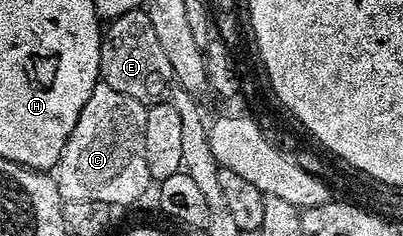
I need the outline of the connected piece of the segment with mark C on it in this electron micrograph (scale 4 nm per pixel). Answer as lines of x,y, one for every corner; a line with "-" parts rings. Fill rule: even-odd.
98,81
96,88
92,88
92,96
88,96
88,104
80,108
80,120
76,120
76,128
72,130
72,136
68,138
68,144
64,148
62,158
56,167
56,177
58,180
58,191
63,202
75,202
84,200
85,202
103,202
111,208
118,206
130,206
133,202
138,202
146,194
146,189
151,189
152,179
148,172
148,160
144,160
144,120
146,119
146,105
140,100
132,100
132,96
124,96
124,92
116,92
108,83

